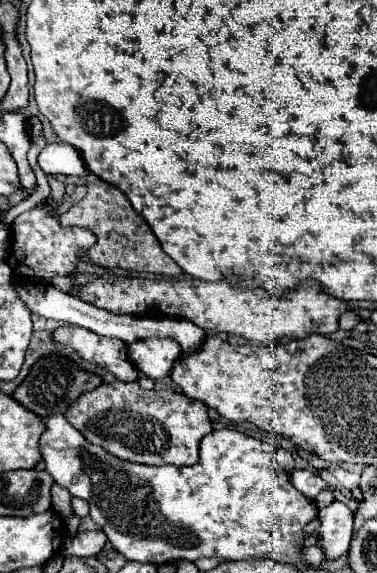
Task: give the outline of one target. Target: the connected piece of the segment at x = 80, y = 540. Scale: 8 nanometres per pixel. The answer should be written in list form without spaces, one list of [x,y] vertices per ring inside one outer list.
[[[81,531],[75,537],[67,537],[61,545],[63,555],[77,555],[77,557],[91,557],[99,555],[105,545],[105,533],[103,531]]]

